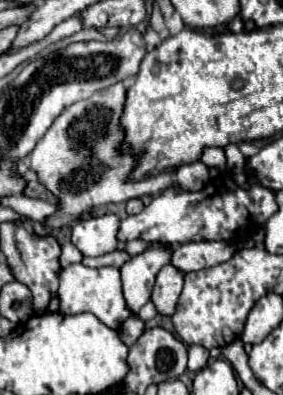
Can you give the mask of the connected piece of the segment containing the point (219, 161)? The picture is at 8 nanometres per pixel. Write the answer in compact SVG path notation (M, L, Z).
M205 147L203 149L203 155L201 155L201 161L209 167L219 167L219 169L225 169L225 153L223 149L215 149L215 147Z

